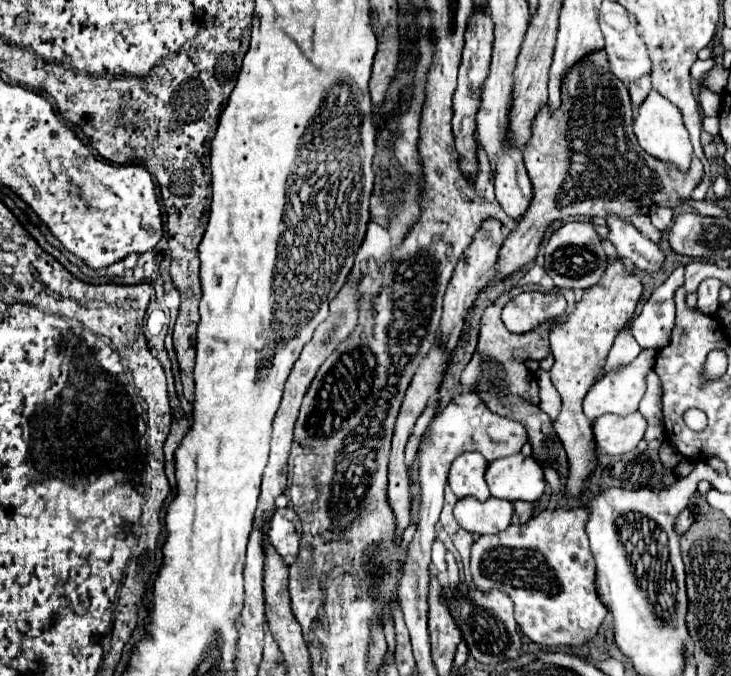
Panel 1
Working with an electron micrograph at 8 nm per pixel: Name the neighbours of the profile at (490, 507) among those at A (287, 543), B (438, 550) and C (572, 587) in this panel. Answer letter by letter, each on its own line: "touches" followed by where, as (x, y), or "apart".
A: apart
B: apart
C: touches (493, 533)

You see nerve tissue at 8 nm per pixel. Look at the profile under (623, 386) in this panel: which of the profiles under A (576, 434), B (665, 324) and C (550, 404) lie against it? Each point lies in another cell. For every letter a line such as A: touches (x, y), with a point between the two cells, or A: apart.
A: touches (582, 403)
B: touches (650, 347)
C: apart

